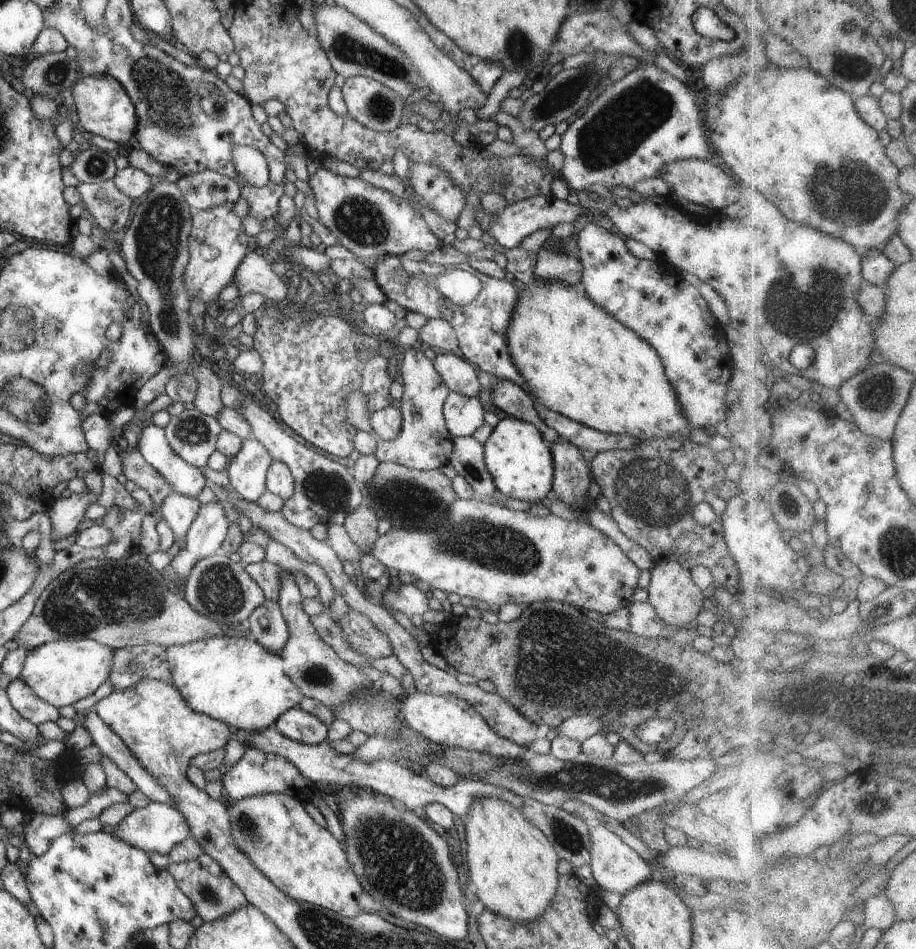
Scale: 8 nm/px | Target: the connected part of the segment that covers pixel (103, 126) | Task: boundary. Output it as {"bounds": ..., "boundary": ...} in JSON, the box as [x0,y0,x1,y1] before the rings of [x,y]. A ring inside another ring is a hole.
{"bounds":[68,74,138,147],"boundary":[[[101,74],[82,76],[69,91],[68,102],[73,112],[76,112],[85,132],[113,140],[123,147],[132,145],[138,120],[135,106],[124,87],[113,76]]]}

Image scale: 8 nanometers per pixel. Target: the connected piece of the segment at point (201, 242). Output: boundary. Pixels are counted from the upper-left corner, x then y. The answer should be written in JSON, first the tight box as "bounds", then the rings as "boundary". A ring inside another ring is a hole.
{"bounds":[185,202,253,305],"boundary":[[[227,202],[217,207],[192,212],[192,228],[188,243],[189,263],[185,267],[185,287],[190,298],[192,295],[198,294],[206,305],[209,302],[218,304],[222,302],[221,292],[232,284],[236,269],[248,252],[253,249],[252,239],[242,232],[241,218],[233,211],[234,207]]]}

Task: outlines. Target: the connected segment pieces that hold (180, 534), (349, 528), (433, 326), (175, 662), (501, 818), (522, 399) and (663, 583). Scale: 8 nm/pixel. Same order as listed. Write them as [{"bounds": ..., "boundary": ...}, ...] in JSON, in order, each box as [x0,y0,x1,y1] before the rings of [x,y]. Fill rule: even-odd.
[{"bounds":[162,493,200,548],"boundary":[[[172,493],[162,501],[162,516],[169,524],[176,539],[182,540],[177,543],[180,548],[184,546],[185,536],[192,521],[196,518],[200,508],[200,501],[196,497]]]},{"bounds":[343,504,380,554],"boundary":[[[362,504],[346,515],[343,525],[360,552],[367,554],[379,537],[376,528],[380,521],[368,504]]]},{"bounds":[417,319,458,352],"boundary":[[[428,319],[426,325],[417,330],[418,345],[430,348],[440,348],[446,352],[457,352],[458,337],[454,327],[444,319]]]},{"bounds":[167,635,304,733],"boundary":[[[218,635],[167,647],[170,683],[198,714],[227,724],[240,733],[274,726],[276,719],[304,697],[289,677],[284,659],[244,637]]]},{"bounds":[464,797,559,923],"boundary":[[[480,797],[468,809],[465,822],[465,835],[467,841],[467,855],[464,860],[470,868],[469,878],[478,890],[478,908],[484,907],[492,910],[501,917],[509,918],[516,923],[530,922],[538,918],[546,909],[554,895],[559,883],[557,868],[559,856],[553,849],[549,838],[533,825],[518,808],[509,802],[494,797]]]},{"bounds":[489,379,561,443],"boundary":[[[510,379],[494,381],[489,403],[500,408],[510,417],[532,423],[547,443],[555,443],[560,440],[561,436],[558,431],[544,422],[529,392],[525,391],[517,382]]]},{"bounds":[647,560,702,630],"boundary":[[[664,560],[654,564],[650,570],[651,581],[647,587],[648,603],[656,609],[658,616],[666,624],[667,630],[690,627],[695,624],[698,614],[702,610],[702,590],[690,575],[690,570],[680,566],[679,561]]]}]

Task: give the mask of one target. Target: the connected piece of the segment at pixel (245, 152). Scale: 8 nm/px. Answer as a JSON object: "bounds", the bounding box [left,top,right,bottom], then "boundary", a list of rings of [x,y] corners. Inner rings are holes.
{"bounds":[236,146,269,187],"boundary":[[[240,146],[236,149],[236,169],[240,179],[253,187],[266,187],[269,166],[266,157],[254,147]]]}

